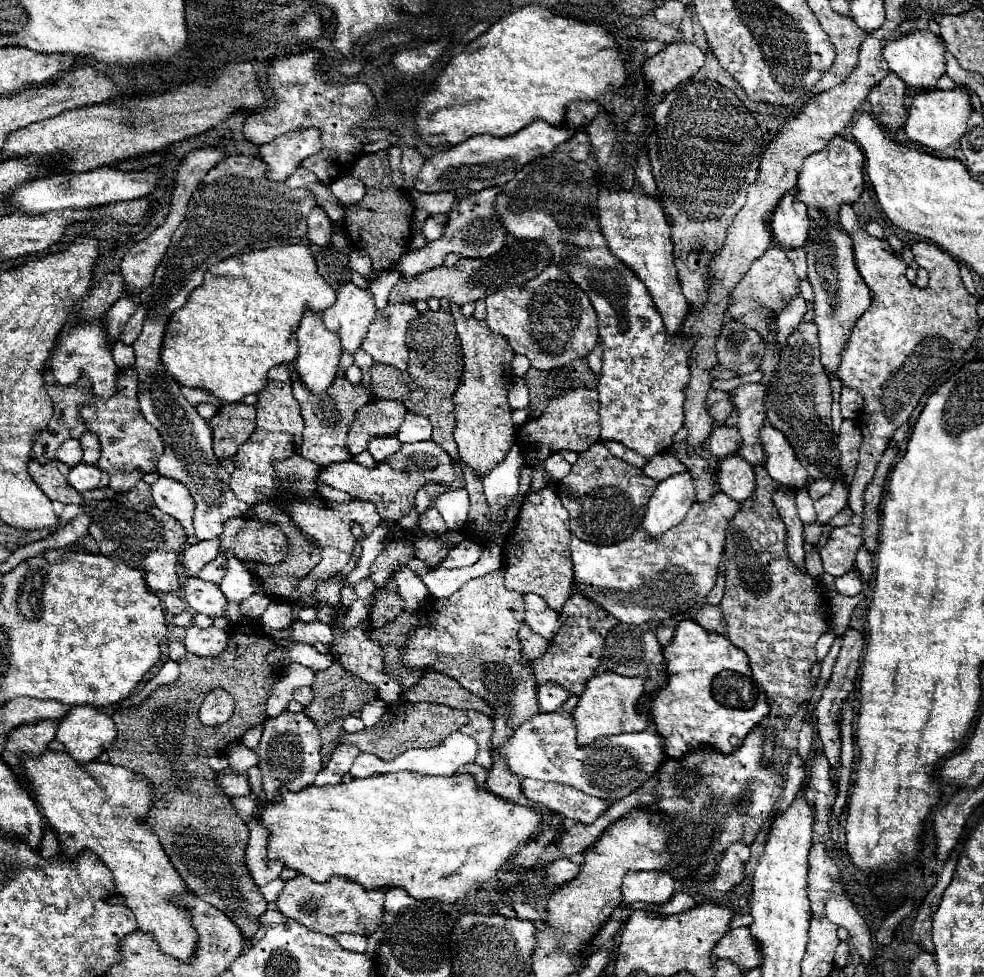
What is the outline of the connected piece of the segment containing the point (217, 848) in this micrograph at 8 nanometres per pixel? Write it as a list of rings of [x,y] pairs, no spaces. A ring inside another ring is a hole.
[[[230,630],[228,648],[222,654],[214,658],[200,658],[186,654],[178,662],[180,678],[172,686],[160,688],[140,706],[122,708],[112,716],[118,734],[116,742],[108,748],[110,764],[132,768],[148,776],[148,780],[154,784],[154,806],[148,812],[148,824],[158,834],[166,856],[170,858],[178,874],[184,878],[186,886],[194,890],[208,904],[222,910],[240,928],[244,940],[248,942],[254,938],[258,930],[258,918],[262,916],[262,912],[268,910],[268,902],[264,900],[260,888],[254,884],[254,878],[246,868],[244,854],[248,844],[248,826],[236,816],[230,800],[224,798],[222,792],[218,790],[214,782],[216,772],[208,766],[208,758],[224,752],[230,742],[238,742],[248,728],[264,724],[268,692],[276,682],[276,672],[278,672],[278,668],[266,660],[266,654],[270,650],[274,650],[274,644],[264,632],[254,632],[246,636],[238,630]],[[214,688],[222,688],[230,694],[236,694],[236,708],[226,724],[210,728],[198,720],[198,708],[202,704],[202,696]]]

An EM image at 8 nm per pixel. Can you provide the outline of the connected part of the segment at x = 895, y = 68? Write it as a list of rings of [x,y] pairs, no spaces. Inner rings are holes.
[[[930,30],[910,32],[898,40],[892,40],[884,46],[884,58],[890,72],[894,72],[906,86],[916,90],[932,90],[938,84],[938,78],[946,72],[944,64],[944,44]]]

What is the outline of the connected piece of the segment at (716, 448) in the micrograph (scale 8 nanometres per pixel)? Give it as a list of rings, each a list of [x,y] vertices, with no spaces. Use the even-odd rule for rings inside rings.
[[[718,426],[712,430],[710,438],[708,438],[708,450],[718,456],[724,458],[728,454],[734,454],[738,450],[738,442],[740,442],[740,434],[736,428],[730,426]]]

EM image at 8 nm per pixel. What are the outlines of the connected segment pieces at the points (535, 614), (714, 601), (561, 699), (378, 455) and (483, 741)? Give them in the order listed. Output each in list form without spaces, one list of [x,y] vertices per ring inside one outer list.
[[[524,596],[526,600],[526,614],[524,614],[524,622],[530,626],[532,632],[540,634],[542,638],[550,640],[550,636],[554,636],[554,632],[558,630],[558,624],[554,618],[546,618],[544,614],[544,602],[532,602],[532,596]]]
[[[720,574],[718,576],[718,582],[716,582],[716,586],[710,590],[710,594],[708,594],[708,604],[712,604],[712,606],[718,606],[720,604],[720,600],[722,600],[722,594],[724,594],[724,576]]]
[[[542,684],[538,686],[536,698],[542,706],[542,712],[556,712],[568,700],[568,692],[564,688],[558,688],[558,684]]]
[[[372,436],[368,444],[368,452],[374,456],[376,462],[382,462],[390,458],[394,452],[398,452],[400,444],[402,442],[396,436]]]
[[[470,710],[470,712],[468,712],[468,724],[460,728],[462,734],[468,734],[468,736],[472,736],[472,738],[478,742],[478,746],[480,746],[478,754],[480,754],[480,756],[478,756],[476,762],[482,764],[482,766],[486,766],[486,768],[490,768],[490,764],[492,764],[492,758],[490,758],[492,726],[494,726],[494,722],[492,722],[492,718],[490,718],[488,714]]]

